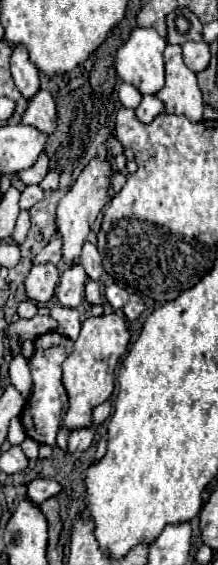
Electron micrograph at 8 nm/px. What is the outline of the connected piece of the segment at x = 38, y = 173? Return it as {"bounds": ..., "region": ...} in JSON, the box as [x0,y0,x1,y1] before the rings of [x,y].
{"bounds":[19,152,49,184],"region":[[[43,152],[31,168],[19,172],[19,178],[23,180],[23,184],[41,184],[47,172],[49,172],[49,156]]]}

